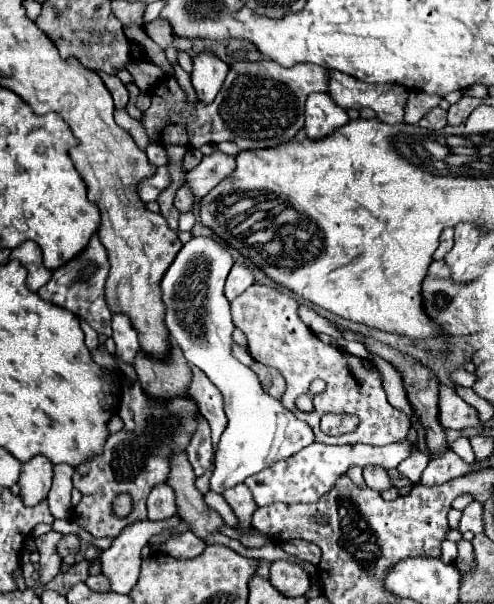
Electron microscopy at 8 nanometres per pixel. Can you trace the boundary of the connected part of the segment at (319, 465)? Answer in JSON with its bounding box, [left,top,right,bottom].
[245,441,415,505]

